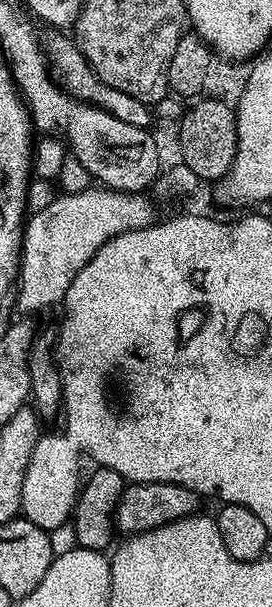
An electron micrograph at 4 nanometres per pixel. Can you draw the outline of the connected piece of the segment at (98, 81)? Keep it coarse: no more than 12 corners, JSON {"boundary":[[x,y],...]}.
{"boundary":[[69,34],[44,35],[62,90],[127,125],[149,128],[151,104],[112,89]]}

